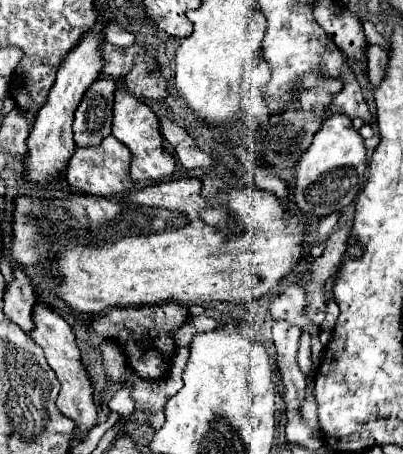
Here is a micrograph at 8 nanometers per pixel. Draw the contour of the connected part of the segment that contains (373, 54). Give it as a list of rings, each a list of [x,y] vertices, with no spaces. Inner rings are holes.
[[[371,44],[367,48],[367,72],[369,72],[369,80],[371,84],[379,84],[383,78],[383,70],[387,66],[387,52],[383,46]]]

